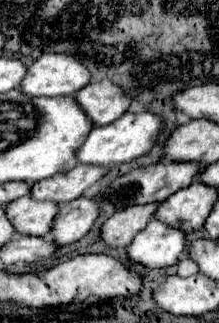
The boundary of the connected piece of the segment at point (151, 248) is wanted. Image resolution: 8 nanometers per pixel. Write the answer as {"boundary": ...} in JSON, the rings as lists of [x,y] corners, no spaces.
{"boundary":[[[152,219],[144,231],[134,237],[134,243],[126,249],[130,259],[144,267],[170,267],[184,253],[188,245],[186,233],[174,225],[166,225]]]}

